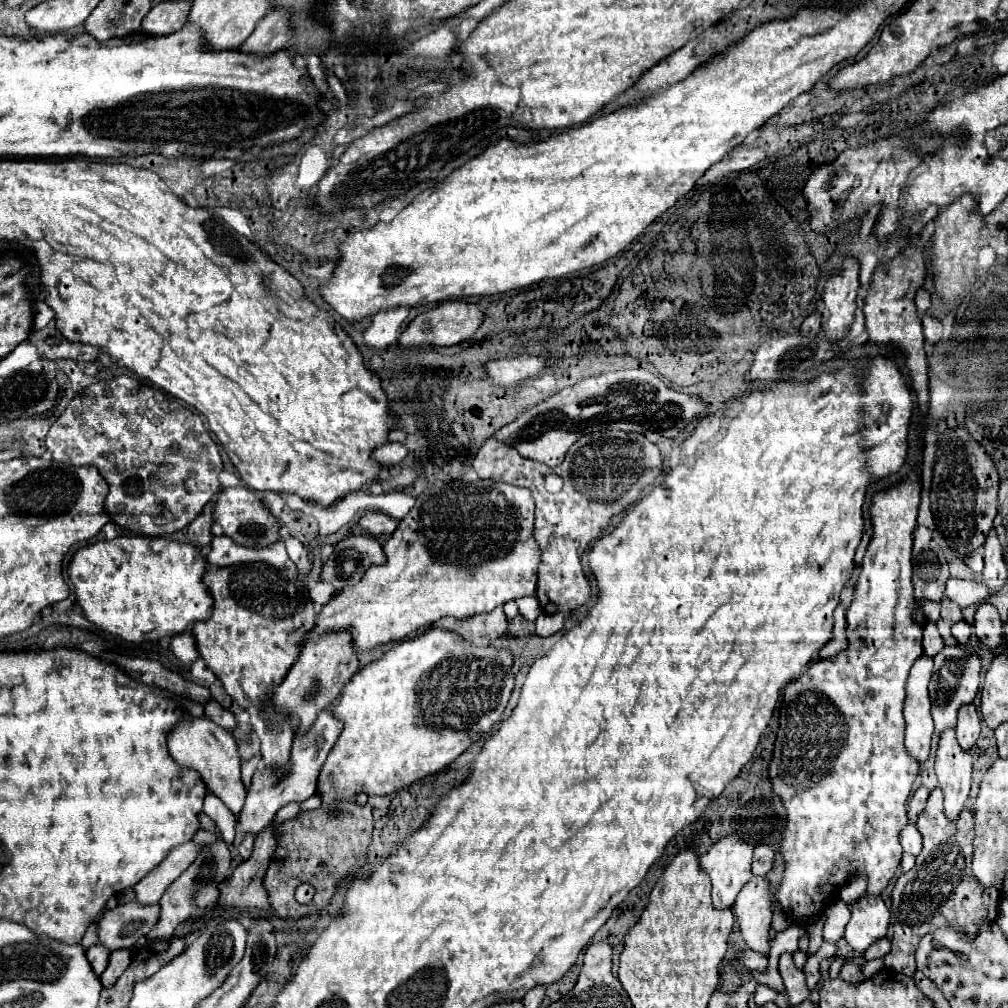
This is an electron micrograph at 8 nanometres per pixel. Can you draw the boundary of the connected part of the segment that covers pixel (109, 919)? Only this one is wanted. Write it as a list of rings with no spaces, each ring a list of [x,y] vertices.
[[[135,900],[107,910],[97,922],[99,944],[107,946],[109,950],[131,948],[141,936],[147,936],[151,928],[159,922],[159,912],[159,904],[143,906]]]

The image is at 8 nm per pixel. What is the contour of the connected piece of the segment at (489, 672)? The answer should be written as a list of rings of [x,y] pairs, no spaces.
[[[433,628],[433,630],[427,630],[415,638],[409,638],[405,642],[399,642],[395,644],[381,660],[377,662],[371,662],[367,666],[363,666],[353,678],[351,682],[343,688],[343,694],[337,698],[335,706],[333,706],[333,714],[343,720],[345,728],[339,736],[339,740],[335,742],[333,750],[329,752],[325,764],[323,764],[323,770],[321,770],[321,778],[319,778],[319,794],[323,796],[323,806],[331,806],[333,800],[351,800],[355,802],[355,796],[359,792],[365,792],[369,796],[381,796],[381,794],[391,794],[395,790],[401,790],[429,774],[435,774],[439,770],[443,770],[447,764],[451,764],[457,756],[461,756],[481,734],[489,732],[501,718],[507,702],[509,702],[509,696],[515,688],[515,674],[513,674],[513,654],[511,650],[507,648],[493,648],[493,646],[485,646],[485,648],[477,648],[477,646],[471,646],[467,644],[457,632],[451,632],[451,630],[439,630],[439,628]]]

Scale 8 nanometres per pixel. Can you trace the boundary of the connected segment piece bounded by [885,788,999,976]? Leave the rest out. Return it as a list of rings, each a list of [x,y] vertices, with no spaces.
[[[933,790],[927,808],[919,814],[917,830],[923,836],[923,852],[917,856],[917,864],[911,872],[901,874],[893,888],[893,940],[891,952],[885,956],[885,966],[889,970],[913,976],[915,972],[915,948],[917,942],[939,928],[951,928],[963,932],[973,940],[979,932],[979,926],[993,924],[999,916],[999,892],[993,888],[979,888],[971,872],[971,854],[973,854],[973,816],[971,810],[963,810],[957,824],[947,824],[943,816],[943,792]]]

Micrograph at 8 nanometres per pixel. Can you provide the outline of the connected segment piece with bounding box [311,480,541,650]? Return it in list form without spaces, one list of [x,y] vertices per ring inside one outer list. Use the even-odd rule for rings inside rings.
[[[483,480],[483,484],[479,484],[479,486],[461,486],[461,488],[443,488],[443,490],[423,492],[421,496],[417,496],[415,506],[401,520],[399,528],[395,530],[395,534],[389,538],[389,542],[383,548],[385,548],[387,562],[379,564],[379,566],[371,566],[359,584],[343,588],[329,604],[325,604],[325,608],[319,614],[317,626],[311,630],[311,634],[319,634],[321,636],[325,632],[351,630],[353,632],[353,646],[355,646],[355,650],[371,650],[373,646],[379,646],[379,644],[403,640],[411,632],[415,632],[415,630],[419,630],[423,626],[429,626],[429,624],[437,622],[443,616],[467,618],[467,616],[491,612],[495,606],[505,604],[509,600],[515,600],[515,598],[521,598],[521,596],[533,596],[535,588],[537,588],[537,566],[541,562],[541,552],[539,552],[539,546],[537,546],[535,538],[533,538],[533,500],[531,500],[531,492],[527,488],[521,488],[521,486],[513,486],[513,484],[505,484],[505,482],[493,482],[493,480]],[[455,510],[457,512],[467,510],[467,512],[465,514],[439,514],[439,512],[455,512]]]

